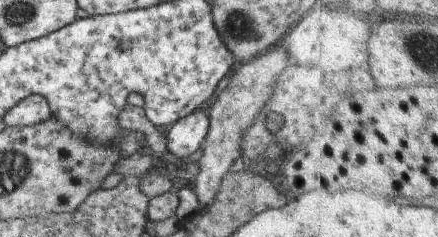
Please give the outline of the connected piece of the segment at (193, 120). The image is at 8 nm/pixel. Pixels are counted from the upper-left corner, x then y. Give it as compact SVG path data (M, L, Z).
M198 109L179 118L170 125L169 131L164 130L167 151L177 160L194 155L203 143L207 128L208 119Z

